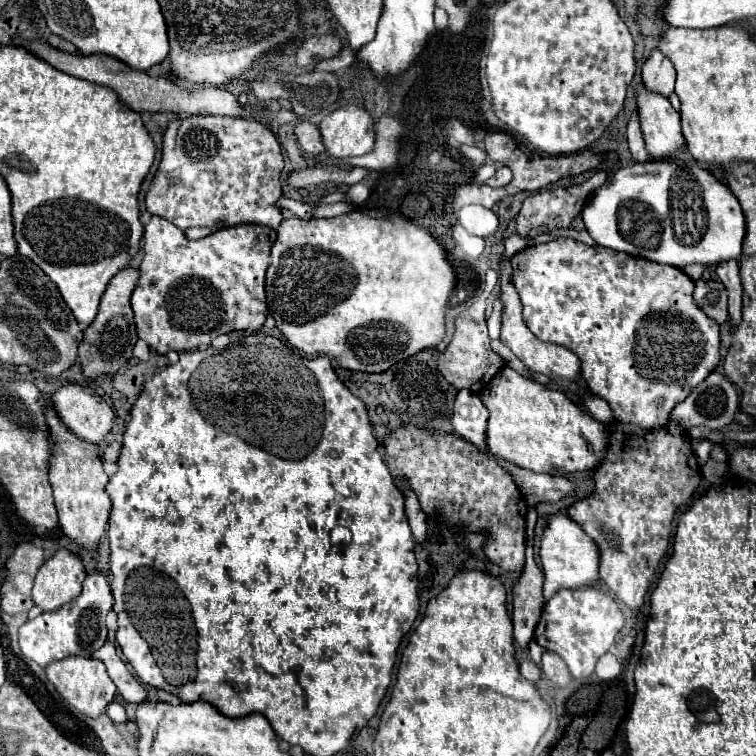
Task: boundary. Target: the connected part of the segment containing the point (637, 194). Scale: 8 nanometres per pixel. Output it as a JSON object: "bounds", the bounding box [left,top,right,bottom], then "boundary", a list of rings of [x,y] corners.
{"bounds":[582,158,746,268],"boundary":[[[680,158],[648,160],[644,164],[632,164],[614,172],[598,190],[594,190],[582,210],[588,234],[606,248],[622,250],[632,256],[648,258],[660,264],[684,268],[688,264],[716,266],[722,260],[738,258],[742,252],[742,240],[746,234],[744,214],[738,198],[716,180],[700,164],[686,164]]]}

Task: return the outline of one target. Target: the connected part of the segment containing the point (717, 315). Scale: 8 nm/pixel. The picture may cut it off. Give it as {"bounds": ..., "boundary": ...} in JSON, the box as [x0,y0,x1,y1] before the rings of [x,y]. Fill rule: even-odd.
{"bounds":[694,278,728,322],"boundary":[[[700,278],[696,282],[696,290],[694,290],[694,298],[696,304],[716,322],[726,322],[728,320],[728,302],[726,302],[726,288],[720,280],[704,280]]]}

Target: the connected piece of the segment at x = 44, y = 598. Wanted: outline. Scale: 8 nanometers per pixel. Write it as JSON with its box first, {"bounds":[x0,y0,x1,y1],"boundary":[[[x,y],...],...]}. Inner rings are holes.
{"bounds":[32,550,86,612],"boundary":[[[56,550],[38,570],[34,578],[32,598],[44,612],[54,612],[68,600],[76,598],[82,590],[86,570],[82,560],[66,550]]]}

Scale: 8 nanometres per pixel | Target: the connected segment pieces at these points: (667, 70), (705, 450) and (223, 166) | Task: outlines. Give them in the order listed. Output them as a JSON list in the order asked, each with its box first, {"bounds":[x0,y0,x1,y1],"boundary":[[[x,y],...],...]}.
[{"bounds":[642,48,676,96],"boundary":[[[654,48],[648,56],[648,60],[642,66],[642,80],[650,90],[656,90],[664,96],[674,92],[674,80],[676,80],[676,70],[672,62],[658,50]]]},{"bounds":[692,440,714,464],"boundary":[[[692,440],[692,448],[694,448],[694,454],[696,454],[698,462],[700,462],[700,464],[704,464],[704,462],[708,460],[710,450],[714,448],[714,444],[712,444],[712,442],[708,442],[708,440]]]},{"bounds":[146,116,284,230],"boundary":[[[188,116],[170,122],[164,134],[162,162],[150,184],[146,196],[146,208],[150,214],[158,214],[178,228],[186,230],[192,226],[212,226],[222,222],[224,226],[236,224],[262,224],[278,228],[282,212],[274,202],[282,196],[282,174],[284,158],[276,136],[260,122],[246,118],[226,116]]]}]

